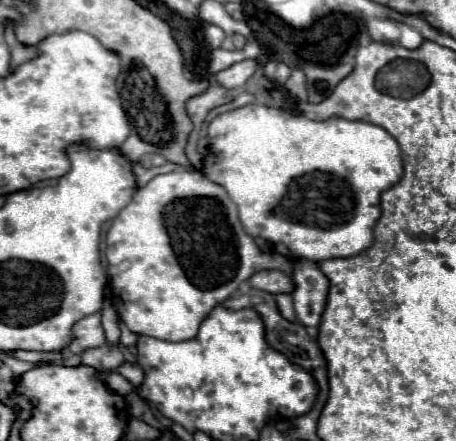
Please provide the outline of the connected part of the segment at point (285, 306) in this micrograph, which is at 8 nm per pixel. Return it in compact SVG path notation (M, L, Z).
M279 294L279 296L277 296L277 304L279 304L279 312L281 312L287 320L295 320L293 298L291 298L289 294Z

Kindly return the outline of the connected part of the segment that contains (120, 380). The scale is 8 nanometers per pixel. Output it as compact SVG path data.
M109 372L107 374L107 382L105 382L113 392L117 392L117 394L129 394L131 390L133 390L133 384L131 382L127 382L119 372Z

